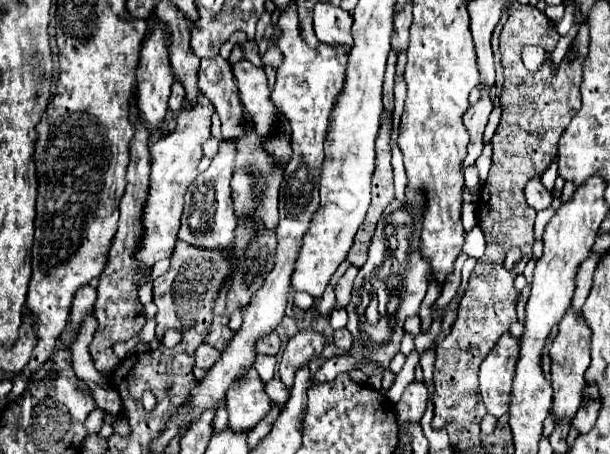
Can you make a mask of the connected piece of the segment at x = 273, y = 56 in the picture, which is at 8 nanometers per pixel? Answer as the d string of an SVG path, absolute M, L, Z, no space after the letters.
M274 45L274 47L268 47L268 51L266 51L266 55L262 57L262 61L264 61L264 65L272 65L274 69L276 67L280 67L280 63L282 63L282 55L280 55L280 49Z

